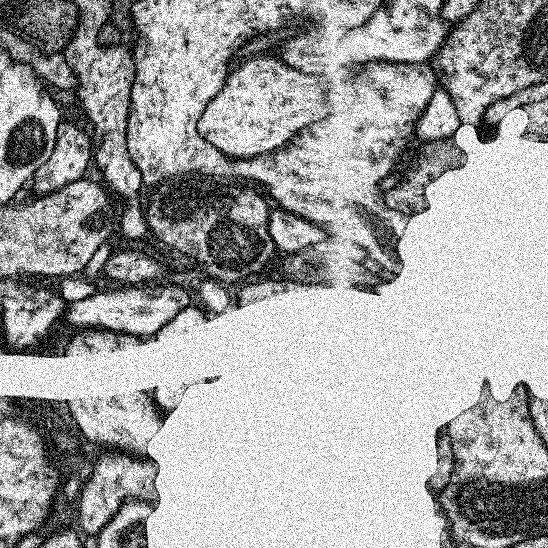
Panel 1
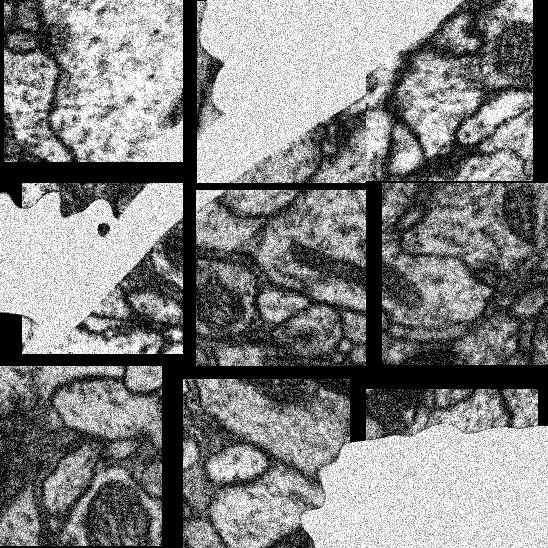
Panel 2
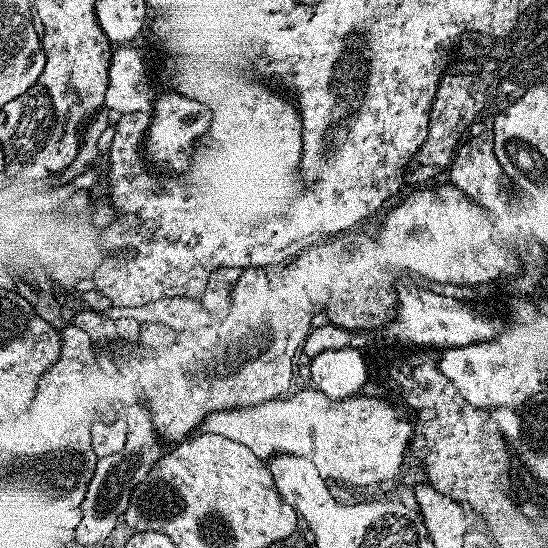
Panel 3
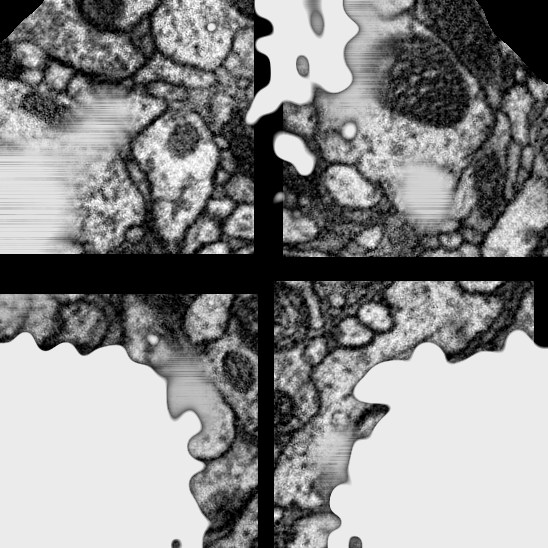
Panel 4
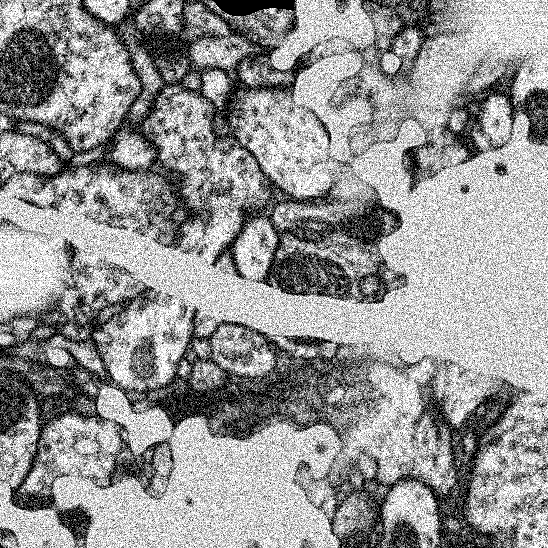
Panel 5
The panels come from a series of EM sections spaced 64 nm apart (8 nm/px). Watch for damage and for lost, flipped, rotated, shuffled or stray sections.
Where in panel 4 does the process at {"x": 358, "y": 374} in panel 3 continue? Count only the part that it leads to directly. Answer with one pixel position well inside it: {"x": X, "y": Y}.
{"x": 375, "y": 314}

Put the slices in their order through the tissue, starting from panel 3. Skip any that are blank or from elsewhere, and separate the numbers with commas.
3, 2, 1, 5, 4

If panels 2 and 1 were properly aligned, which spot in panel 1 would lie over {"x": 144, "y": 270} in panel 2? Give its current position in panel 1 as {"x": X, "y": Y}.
{"x": 141, "y": 233}

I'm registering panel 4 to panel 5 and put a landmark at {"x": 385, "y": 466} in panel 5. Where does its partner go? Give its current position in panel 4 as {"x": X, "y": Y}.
{"x": 465, "y": 247}

